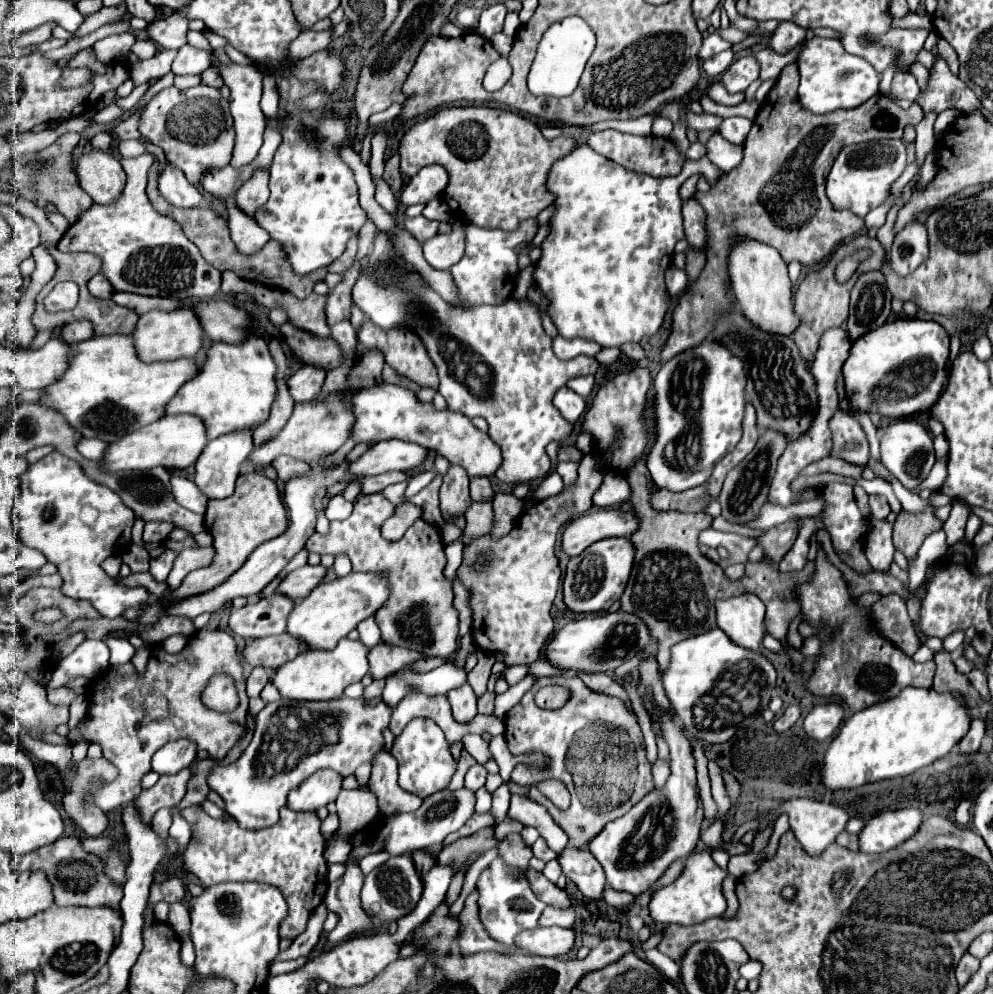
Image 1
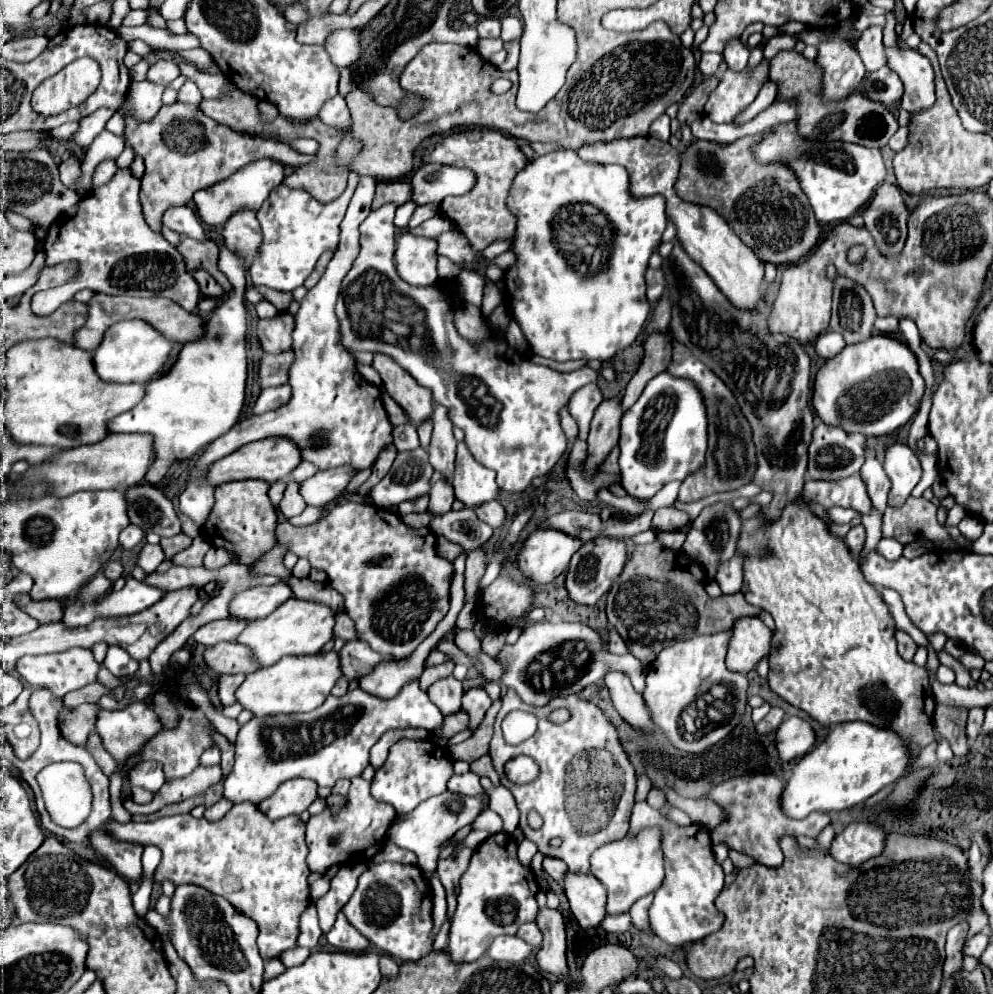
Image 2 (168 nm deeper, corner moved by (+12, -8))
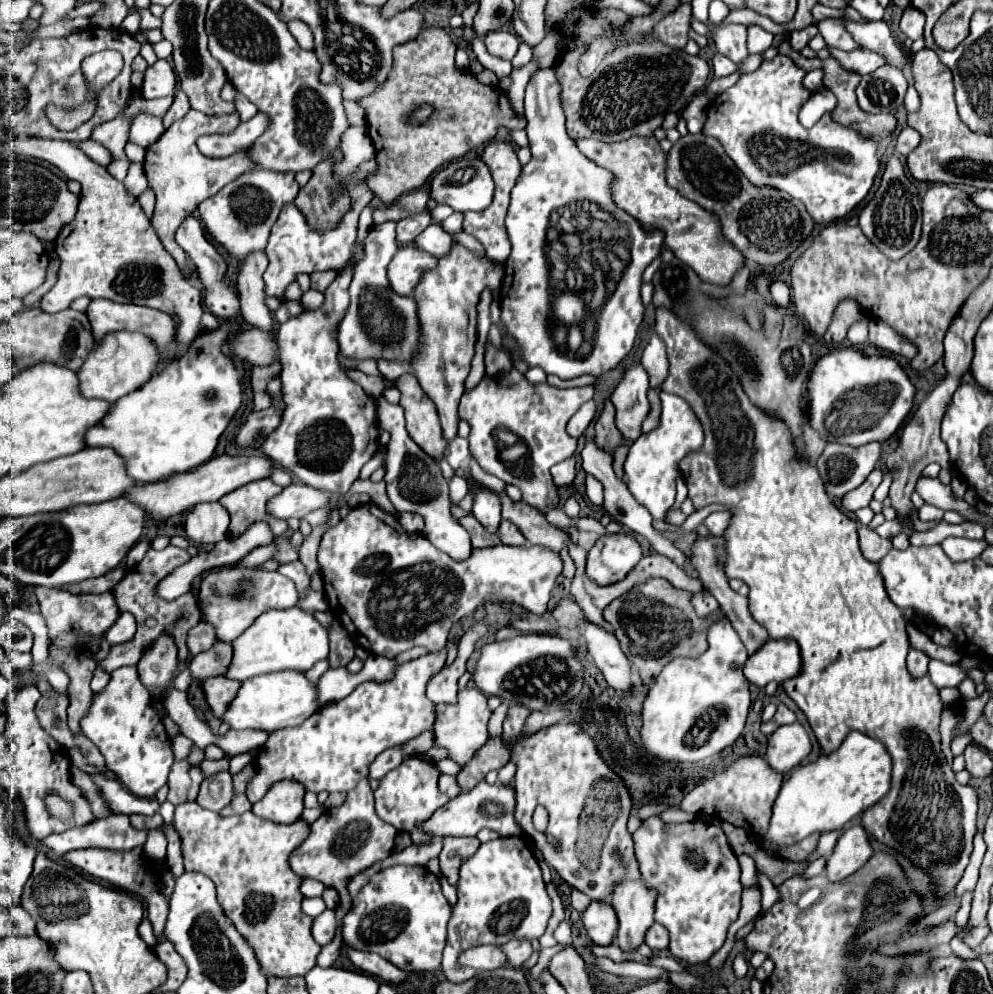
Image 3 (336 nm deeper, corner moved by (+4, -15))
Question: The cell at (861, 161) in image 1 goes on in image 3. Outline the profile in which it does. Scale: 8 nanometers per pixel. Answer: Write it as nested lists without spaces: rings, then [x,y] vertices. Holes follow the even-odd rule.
[[[779,53],[775,59],[763,61],[757,71],[741,75],[733,87],[723,91],[711,103],[701,133],[717,139],[725,153],[751,183],[757,187],[773,187],[789,193],[805,205],[807,213],[817,225],[829,225],[833,221],[845,219],[867,197],[875,175],[879,173],[877,145],[873,139],[859,135],[851,127],[843,127],[833,121],[831,113],[825,113],[811,129],[803,127],[797,119],[797,113],[801,105],[811,97],[809,89],[803,87],[803,77],[805,71],[799,69],[787,55]]]

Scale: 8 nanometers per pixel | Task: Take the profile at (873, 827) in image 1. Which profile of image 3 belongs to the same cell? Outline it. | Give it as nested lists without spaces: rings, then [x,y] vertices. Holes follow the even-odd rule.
[[[851,825],[847,827],[833,853],[827,859],[825,865],[825,875],[829,881],[843,881],[847,875],[855,873],[867,859],[873,855],[873,849],[867,841],[867,833],[861,825]]]

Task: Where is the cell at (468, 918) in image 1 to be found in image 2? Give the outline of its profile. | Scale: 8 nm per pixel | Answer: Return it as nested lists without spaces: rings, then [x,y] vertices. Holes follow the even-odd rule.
[[[463,848],[463,852],[455,854],[455,856],[449,856],[447,860],[441,860],[439,862],[439,876],[441,876],[441,882],[447,890],[447,904],[449,904],[449,920],[453,918],[455,914],[455,906],[457,906],[457,894],[459,894],[459,880],[463,876],[463,872],[467,870],[469,866],[469,860],[471,860],[471,854],[473,850],[471,848]]]

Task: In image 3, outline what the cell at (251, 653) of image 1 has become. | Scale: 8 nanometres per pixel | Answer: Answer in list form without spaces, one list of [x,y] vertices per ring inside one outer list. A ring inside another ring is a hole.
[[[215,643],[209,651],[203,651],[189,661],[191,677],[203,681],[207,677],[223,675],[223,671],[227,671],[229,661],[231,661],[231,645],[229,643]]]

